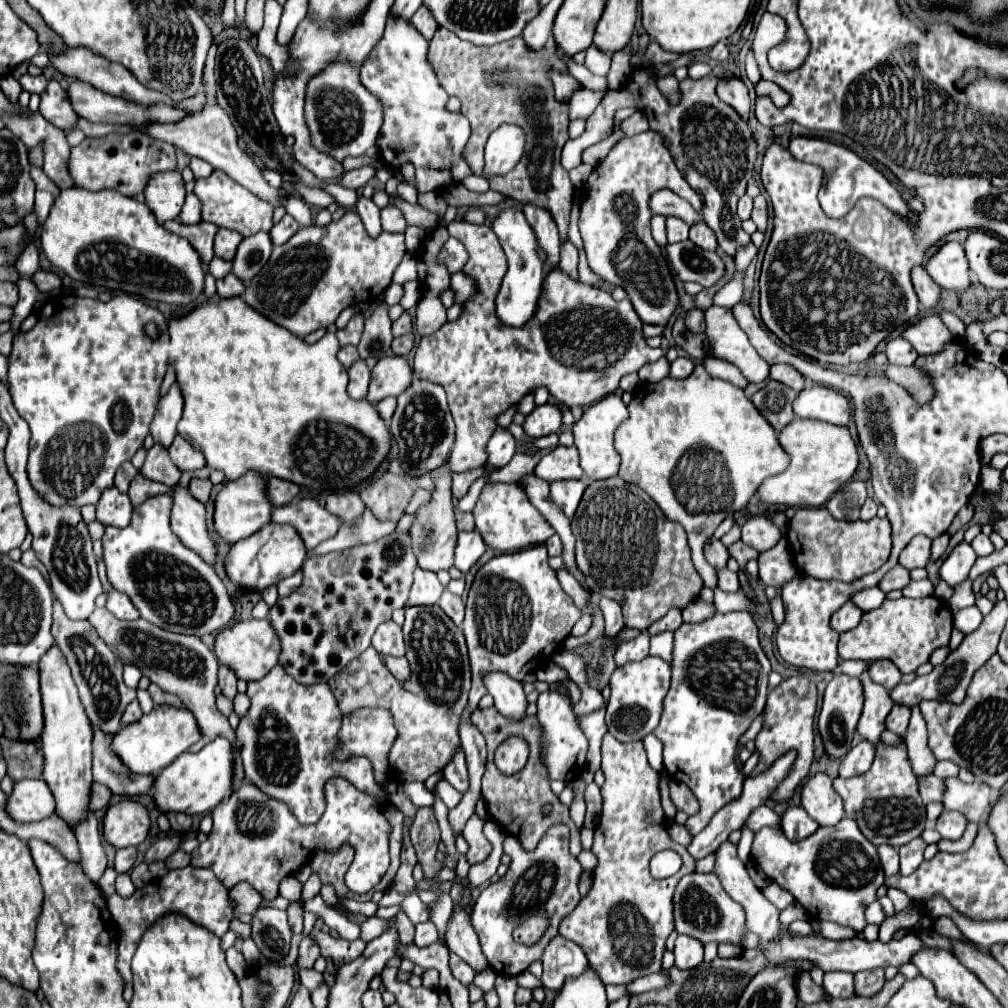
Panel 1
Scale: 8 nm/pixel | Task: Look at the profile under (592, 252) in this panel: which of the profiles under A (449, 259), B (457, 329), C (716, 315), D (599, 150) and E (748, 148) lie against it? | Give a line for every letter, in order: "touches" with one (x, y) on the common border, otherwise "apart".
A: apart
B: touches (635, 310)
C: apart
D: touches (609, 150)
E: touches (678, 168)

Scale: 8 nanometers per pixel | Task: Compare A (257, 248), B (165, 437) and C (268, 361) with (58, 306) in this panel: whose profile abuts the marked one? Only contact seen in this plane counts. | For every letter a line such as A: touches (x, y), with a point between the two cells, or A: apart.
A: apart
B: touches (153, 416)
C: touches (169, 341)

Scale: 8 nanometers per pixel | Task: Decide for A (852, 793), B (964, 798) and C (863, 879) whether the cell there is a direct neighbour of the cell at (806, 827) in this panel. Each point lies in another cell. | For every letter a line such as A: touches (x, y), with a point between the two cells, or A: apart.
A: apart
B: apart
C: touches (798, 841)

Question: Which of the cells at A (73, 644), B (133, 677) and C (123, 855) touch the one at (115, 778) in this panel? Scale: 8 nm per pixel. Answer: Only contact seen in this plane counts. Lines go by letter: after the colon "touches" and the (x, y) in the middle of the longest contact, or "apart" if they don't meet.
A: touches (102, 731)
B: apart
C: apart

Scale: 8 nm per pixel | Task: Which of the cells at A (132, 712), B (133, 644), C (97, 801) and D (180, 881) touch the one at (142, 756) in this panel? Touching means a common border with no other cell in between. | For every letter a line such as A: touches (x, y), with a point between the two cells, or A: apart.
A: touches (133, 722)
B: touches (196, 722)
C: apart
D: apart

